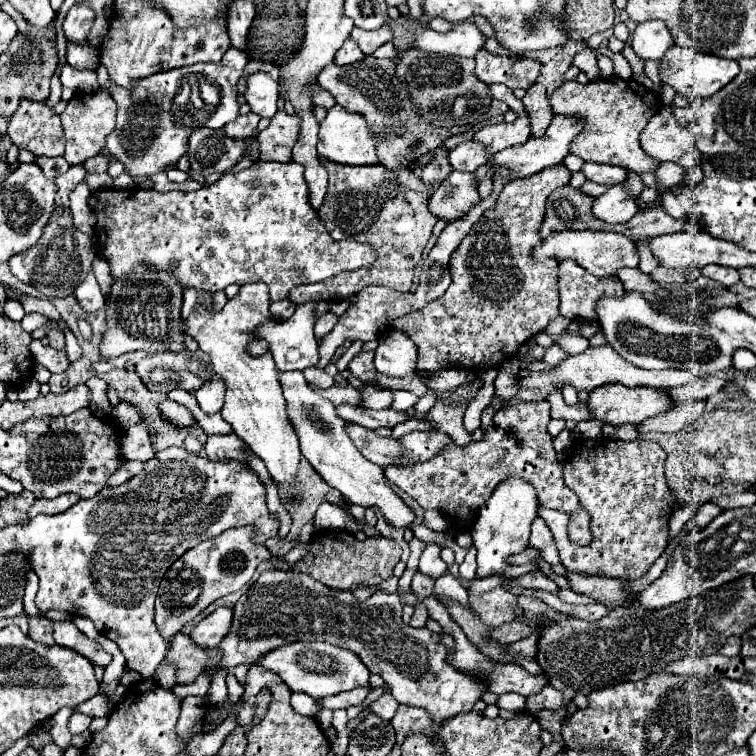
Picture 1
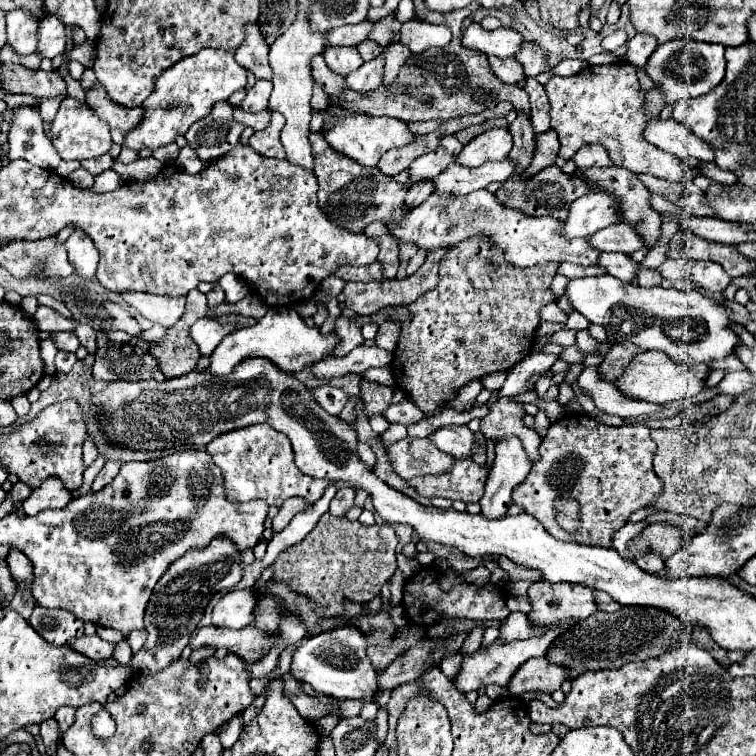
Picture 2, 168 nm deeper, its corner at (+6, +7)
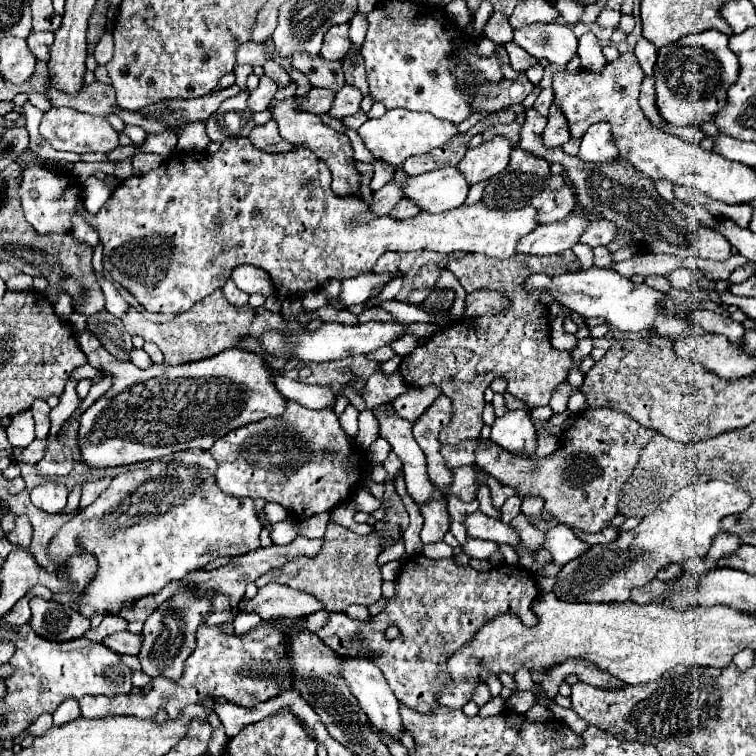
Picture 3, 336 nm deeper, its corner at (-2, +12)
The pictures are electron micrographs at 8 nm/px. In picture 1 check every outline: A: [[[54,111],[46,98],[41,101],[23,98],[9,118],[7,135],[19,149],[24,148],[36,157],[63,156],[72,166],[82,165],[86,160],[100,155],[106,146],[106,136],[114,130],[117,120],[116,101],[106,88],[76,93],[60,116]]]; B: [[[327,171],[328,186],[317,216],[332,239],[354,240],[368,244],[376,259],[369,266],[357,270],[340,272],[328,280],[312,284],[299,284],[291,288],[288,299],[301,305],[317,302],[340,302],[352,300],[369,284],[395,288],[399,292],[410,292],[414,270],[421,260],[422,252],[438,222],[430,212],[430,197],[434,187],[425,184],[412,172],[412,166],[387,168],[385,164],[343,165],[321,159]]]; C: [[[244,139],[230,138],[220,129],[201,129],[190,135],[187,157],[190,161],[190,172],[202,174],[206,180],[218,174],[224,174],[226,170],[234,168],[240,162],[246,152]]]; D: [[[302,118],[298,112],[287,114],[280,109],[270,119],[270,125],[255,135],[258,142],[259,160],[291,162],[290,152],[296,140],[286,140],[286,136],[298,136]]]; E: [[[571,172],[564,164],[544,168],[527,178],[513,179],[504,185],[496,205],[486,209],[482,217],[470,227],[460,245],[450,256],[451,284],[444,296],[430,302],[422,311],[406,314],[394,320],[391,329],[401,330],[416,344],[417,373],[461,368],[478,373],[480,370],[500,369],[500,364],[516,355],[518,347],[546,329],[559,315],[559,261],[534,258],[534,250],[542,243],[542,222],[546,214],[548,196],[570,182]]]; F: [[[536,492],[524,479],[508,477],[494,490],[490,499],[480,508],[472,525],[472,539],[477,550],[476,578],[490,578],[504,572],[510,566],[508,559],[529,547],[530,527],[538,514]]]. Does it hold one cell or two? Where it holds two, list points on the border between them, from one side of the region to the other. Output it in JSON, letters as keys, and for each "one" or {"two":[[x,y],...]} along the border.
{"A":{"two":[[60,116],[65,137],[63,155]]},"B":"one","C":"one","D":"one","E":"one","F":"one"}

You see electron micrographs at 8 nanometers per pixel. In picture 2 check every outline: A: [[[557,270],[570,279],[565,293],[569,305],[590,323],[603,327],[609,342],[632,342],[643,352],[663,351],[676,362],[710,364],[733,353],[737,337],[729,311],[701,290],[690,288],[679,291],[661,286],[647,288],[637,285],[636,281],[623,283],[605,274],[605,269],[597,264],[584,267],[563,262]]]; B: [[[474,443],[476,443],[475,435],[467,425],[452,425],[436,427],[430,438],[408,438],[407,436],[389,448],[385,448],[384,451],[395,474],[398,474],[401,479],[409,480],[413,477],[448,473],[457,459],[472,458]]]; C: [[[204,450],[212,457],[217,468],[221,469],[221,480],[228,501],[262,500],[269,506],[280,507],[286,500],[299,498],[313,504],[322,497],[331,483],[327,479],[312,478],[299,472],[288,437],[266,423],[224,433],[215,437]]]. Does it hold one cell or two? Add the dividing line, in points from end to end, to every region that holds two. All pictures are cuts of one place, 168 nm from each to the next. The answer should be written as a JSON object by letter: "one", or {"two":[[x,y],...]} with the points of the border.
{"A":{"two":[[604,274],[573,277],[570,279]]},"B":{"two":[[429,438],[438,448],[450,453],[456,459]]},"C":"one"}

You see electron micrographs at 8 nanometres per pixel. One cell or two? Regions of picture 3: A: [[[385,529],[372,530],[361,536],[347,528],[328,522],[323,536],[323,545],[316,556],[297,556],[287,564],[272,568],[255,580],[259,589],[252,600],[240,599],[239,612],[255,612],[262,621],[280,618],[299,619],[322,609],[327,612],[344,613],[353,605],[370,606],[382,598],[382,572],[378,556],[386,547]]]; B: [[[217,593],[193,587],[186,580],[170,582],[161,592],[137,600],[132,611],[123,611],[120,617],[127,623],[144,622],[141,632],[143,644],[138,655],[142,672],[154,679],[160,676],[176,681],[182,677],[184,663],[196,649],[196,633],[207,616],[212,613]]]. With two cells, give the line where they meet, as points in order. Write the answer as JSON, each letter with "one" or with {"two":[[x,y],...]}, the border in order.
{"A":{"two":[[258,588],[268,582],[285,584],[299,591],[310,593],[321,603],[323,608]]},"B":{"two":[[178,582],[174,593],[145,622]]}}

